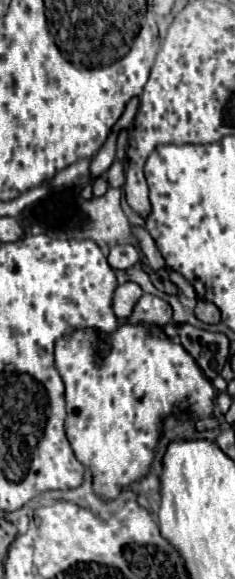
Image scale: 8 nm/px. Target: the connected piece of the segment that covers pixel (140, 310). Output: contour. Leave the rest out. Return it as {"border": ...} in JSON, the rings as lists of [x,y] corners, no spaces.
{"border":[[[143,294],[129,316],[129,322],[147,322],[153,326],[165,326],[171,320],[171,306],[153,294]]]}

